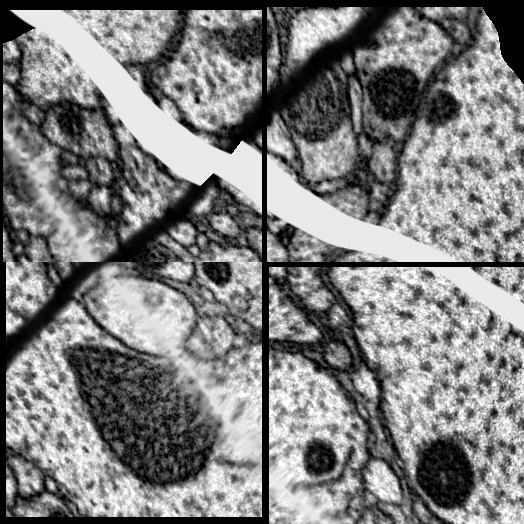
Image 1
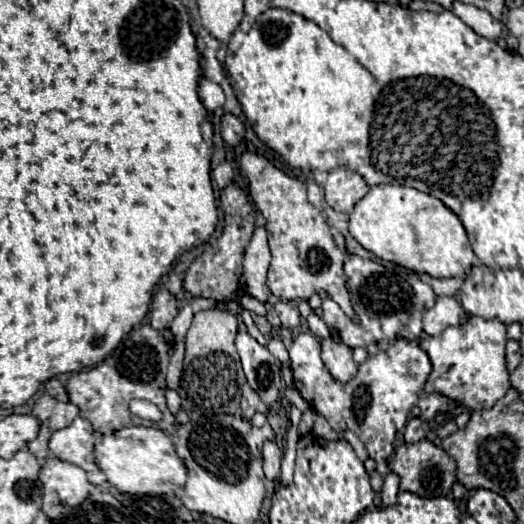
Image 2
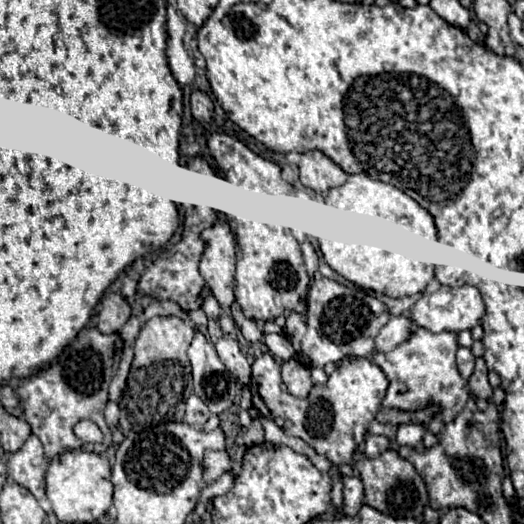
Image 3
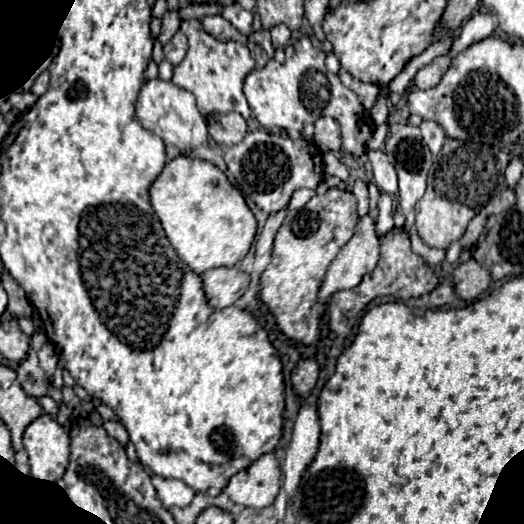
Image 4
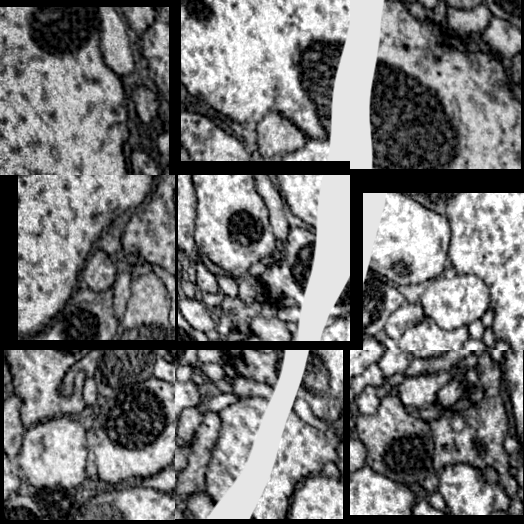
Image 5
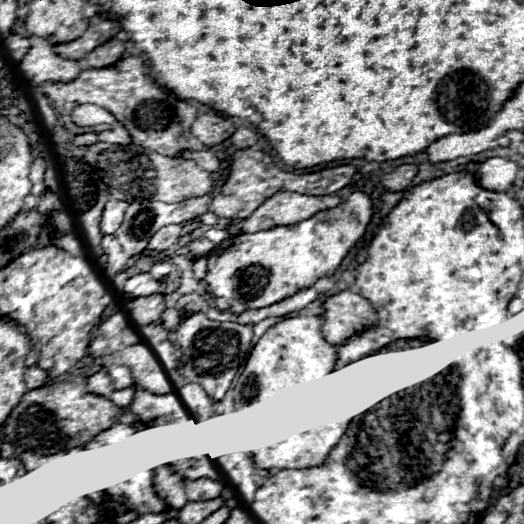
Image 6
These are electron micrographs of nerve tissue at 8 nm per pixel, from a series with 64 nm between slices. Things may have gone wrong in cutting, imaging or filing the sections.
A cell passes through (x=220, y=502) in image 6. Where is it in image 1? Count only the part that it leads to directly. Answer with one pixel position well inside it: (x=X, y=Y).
(x=37, y=251)

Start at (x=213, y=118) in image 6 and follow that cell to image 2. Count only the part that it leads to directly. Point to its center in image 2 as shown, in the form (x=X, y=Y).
(x=164, y=309)

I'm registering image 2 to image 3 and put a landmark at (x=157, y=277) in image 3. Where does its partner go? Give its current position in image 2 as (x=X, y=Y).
(x=200, y=269)

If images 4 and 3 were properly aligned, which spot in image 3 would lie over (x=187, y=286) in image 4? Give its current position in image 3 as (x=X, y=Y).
(x=353, y=155)

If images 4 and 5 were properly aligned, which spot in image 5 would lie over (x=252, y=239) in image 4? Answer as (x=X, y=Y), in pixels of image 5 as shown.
(x=283, y=197)

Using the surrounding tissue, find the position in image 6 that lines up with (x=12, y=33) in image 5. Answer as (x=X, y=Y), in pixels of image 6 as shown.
(x=454, y=55)

